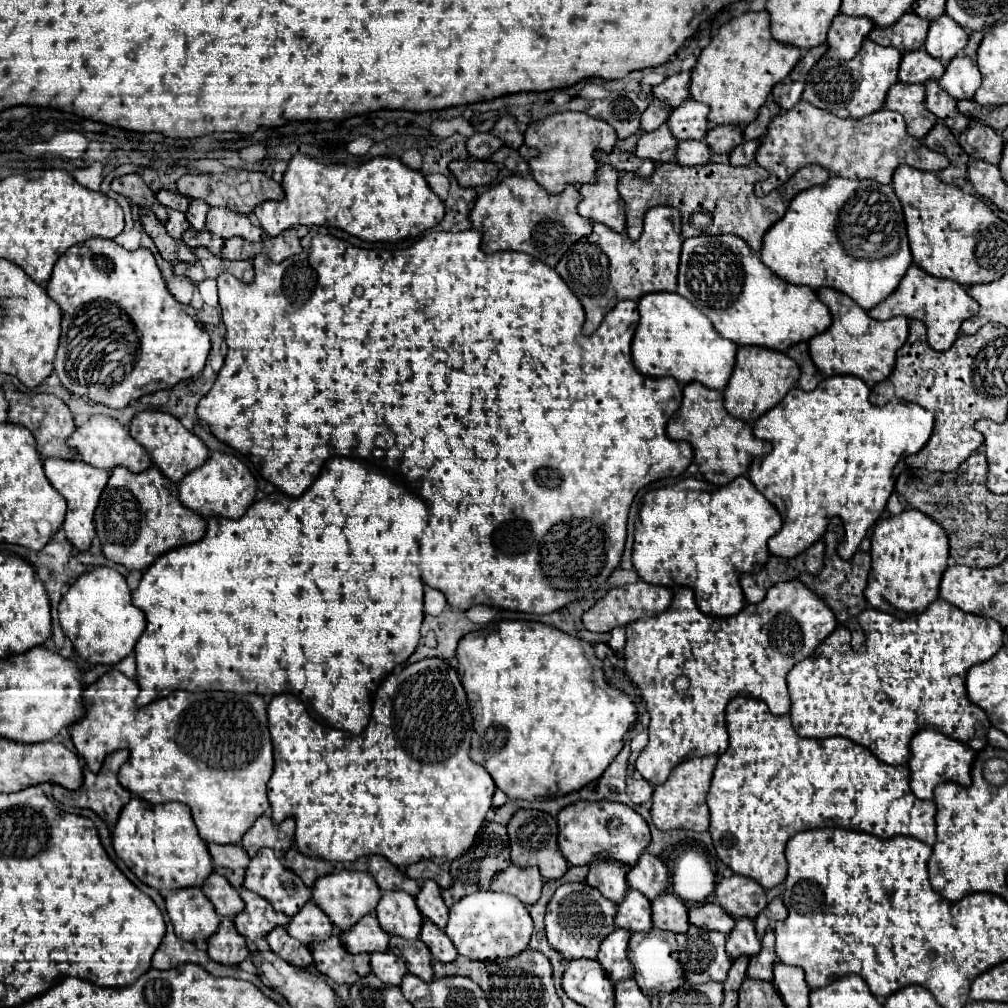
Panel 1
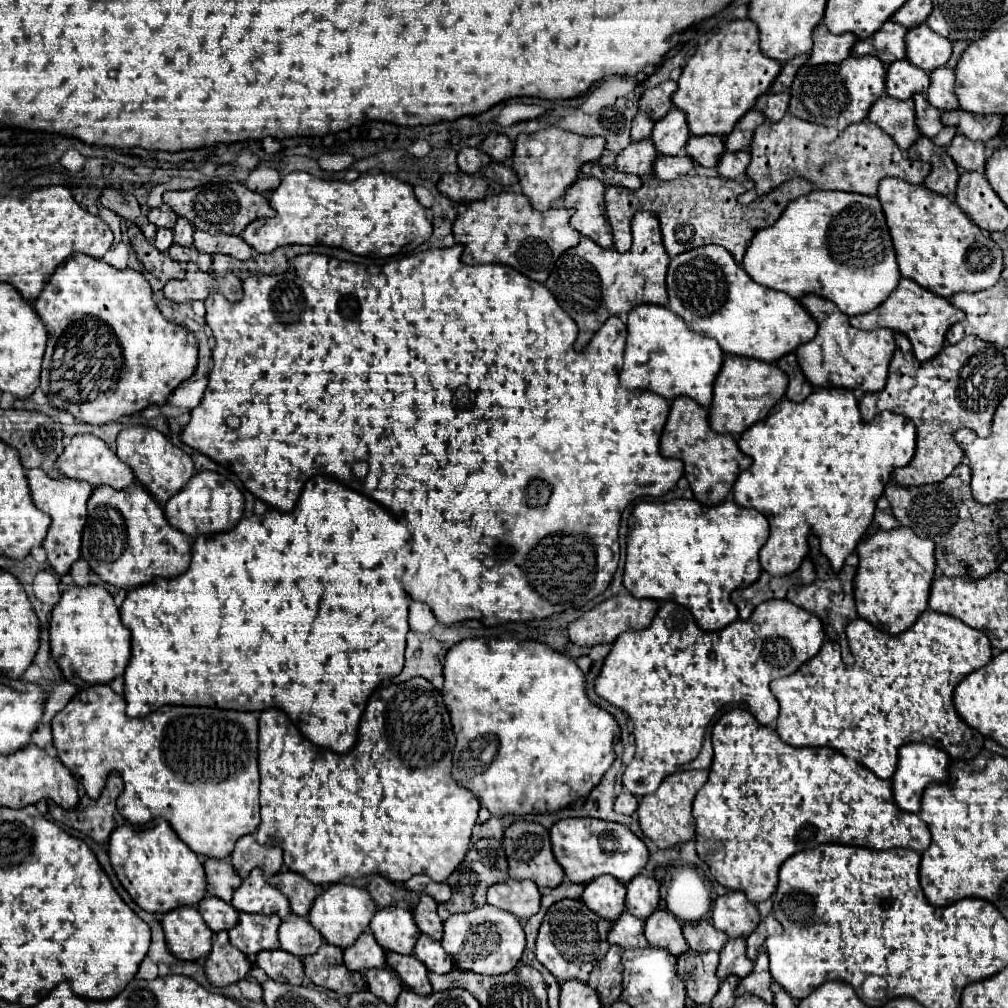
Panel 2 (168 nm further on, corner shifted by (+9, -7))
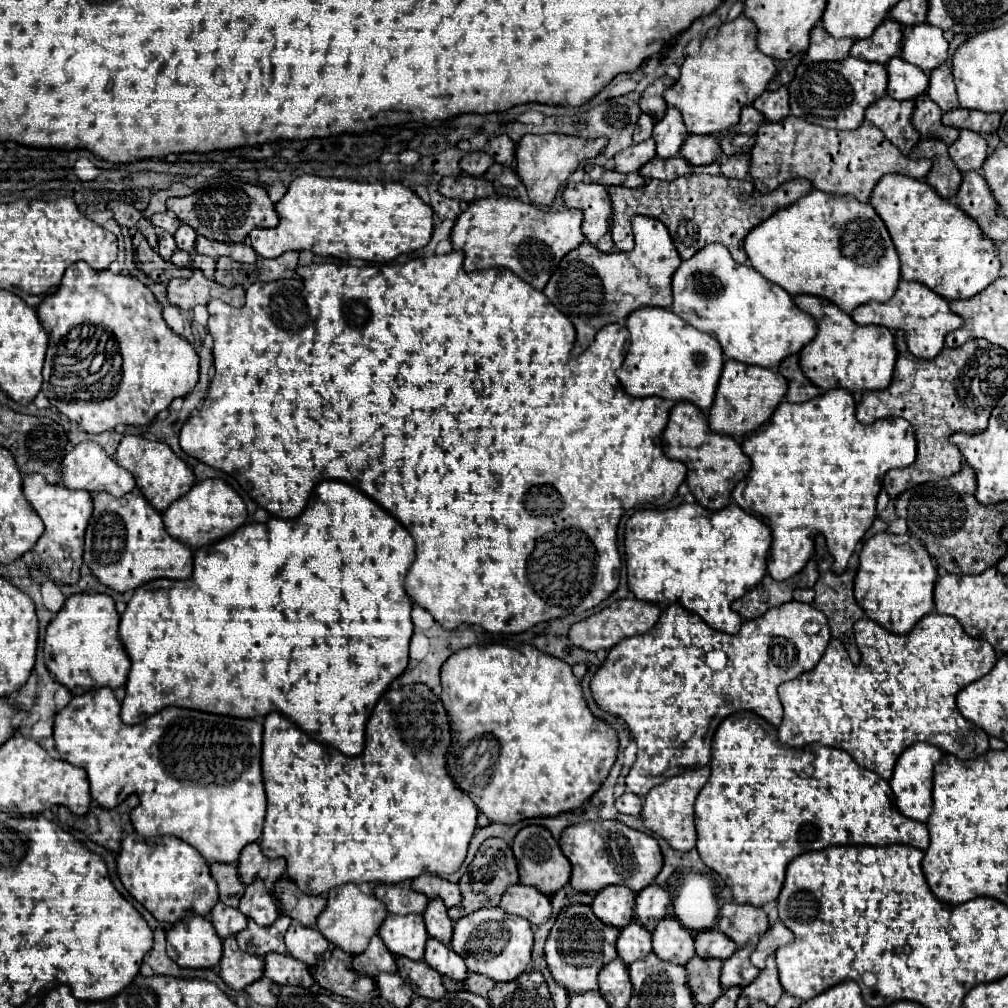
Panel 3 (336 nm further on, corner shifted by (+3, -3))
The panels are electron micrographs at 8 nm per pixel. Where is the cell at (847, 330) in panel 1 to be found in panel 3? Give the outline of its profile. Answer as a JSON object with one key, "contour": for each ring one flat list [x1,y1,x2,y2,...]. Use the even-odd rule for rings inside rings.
{"contour":[[795,296,795,304,811,314,819,326,817,336,807,344,801,354,801,370,803,374,819,388,845,388,849,392,863,390,885,390,891,384,895,370,895,336,885,326,859,326,851,320,847,312,843,312,831,300,823,300,819,296]]}

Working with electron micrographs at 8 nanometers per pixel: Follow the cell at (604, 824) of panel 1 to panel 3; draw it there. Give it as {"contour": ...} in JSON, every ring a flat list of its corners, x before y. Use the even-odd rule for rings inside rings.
{"contour":[[603,820,595,824,579,822,567,826,559,838,559,846,573,866,569,884,579,892,599,892,611,884,621,884,633,892,639,892,655,880,663,866,663,856,657,840,617,820]]}

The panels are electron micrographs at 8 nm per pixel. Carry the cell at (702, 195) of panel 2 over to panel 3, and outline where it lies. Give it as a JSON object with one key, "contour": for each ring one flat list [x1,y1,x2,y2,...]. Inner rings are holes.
{"contour":[[687,174,681,178,675,178,673,182,659,182,649,180,643,188,625,188,625,186,609,186,609,196,613,202,613,224,611,234,617,250,630,252,634,248,634,236,631,220,635,214,645,214,661,220,679,252,681,258,691,258,697,250,701,250,705,244,719,242,729,248,733,254,733,260,739,264,747,262,743,240,745,236,759,226,765,218,769,218,773,212,777,212,779,206,785,206,785,202,775,200,771,194,771,208,767,202,767,196,761,200,755,196,741,196,741,182,727,176,709,176,709,174]]}

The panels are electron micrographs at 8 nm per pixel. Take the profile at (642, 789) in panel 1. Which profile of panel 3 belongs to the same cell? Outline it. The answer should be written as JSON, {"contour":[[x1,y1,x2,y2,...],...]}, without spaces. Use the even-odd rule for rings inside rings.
{"contour":[[625,792,621,798,617,798,615,806,619,812,623,814,631,814,631,816,639,816,641,814,641,798,635,796,633,792]]}

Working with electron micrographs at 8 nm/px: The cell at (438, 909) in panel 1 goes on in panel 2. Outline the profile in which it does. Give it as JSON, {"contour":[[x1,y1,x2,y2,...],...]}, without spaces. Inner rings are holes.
{"contour":[[427,894,421,896,417,908,413,910,413,918,423,934,431,936,433,940,443,938,443,922,437,916,437,902,431,896,427,896]]}

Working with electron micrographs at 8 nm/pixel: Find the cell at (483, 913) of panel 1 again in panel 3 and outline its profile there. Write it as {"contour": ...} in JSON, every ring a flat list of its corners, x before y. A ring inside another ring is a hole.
{"contour":[[483,908,479,912,471,912,471,916,463,916,453,924,451,948,465,960,469,972,489,976,497,982,509,982,525,972,531,960,533,930,529,920,503,912,501,908]]}

